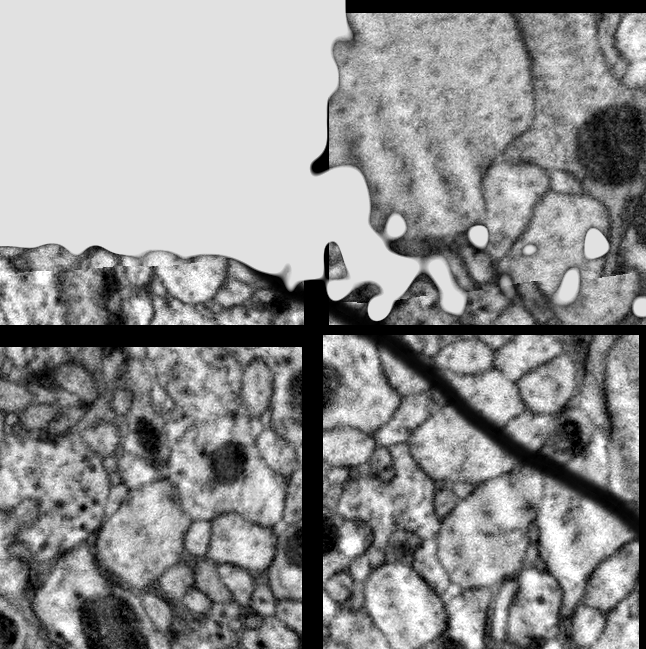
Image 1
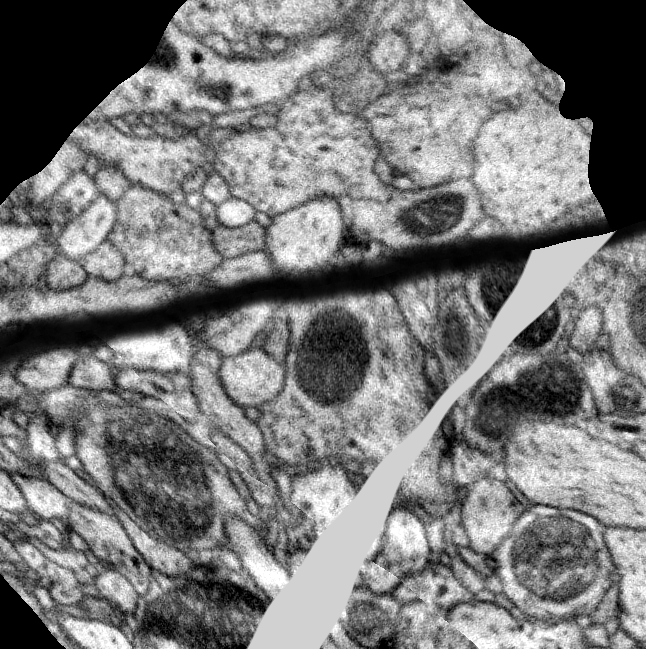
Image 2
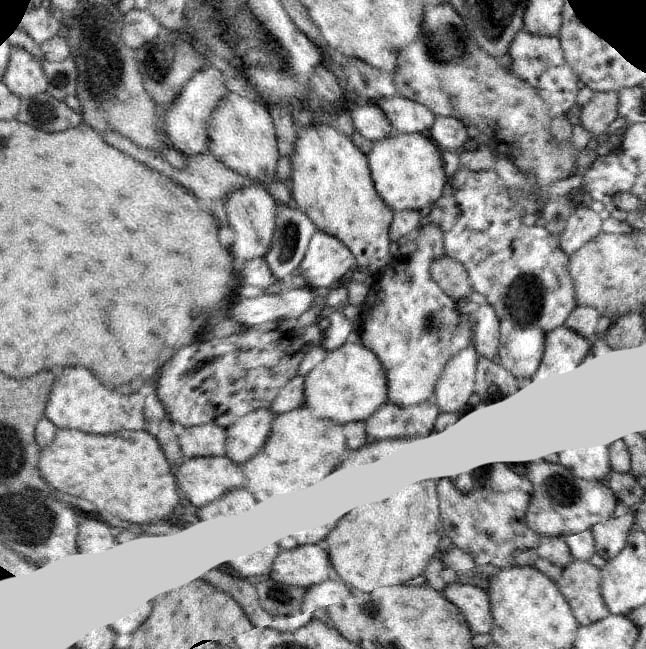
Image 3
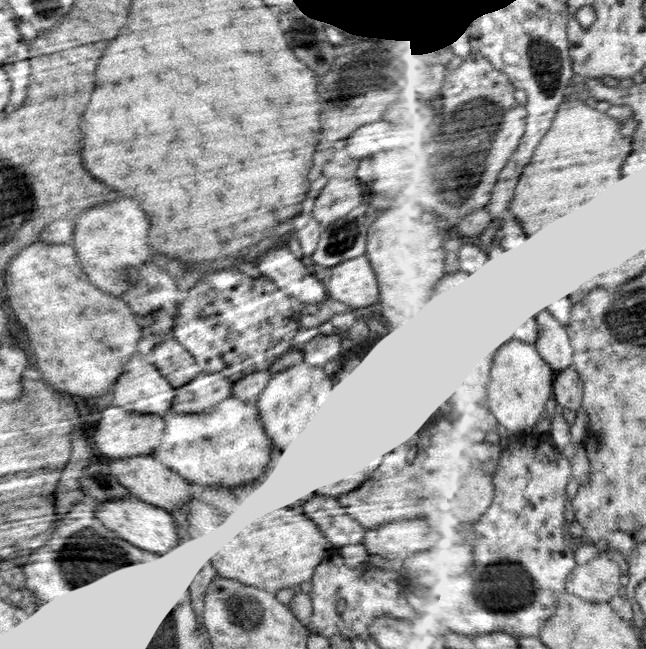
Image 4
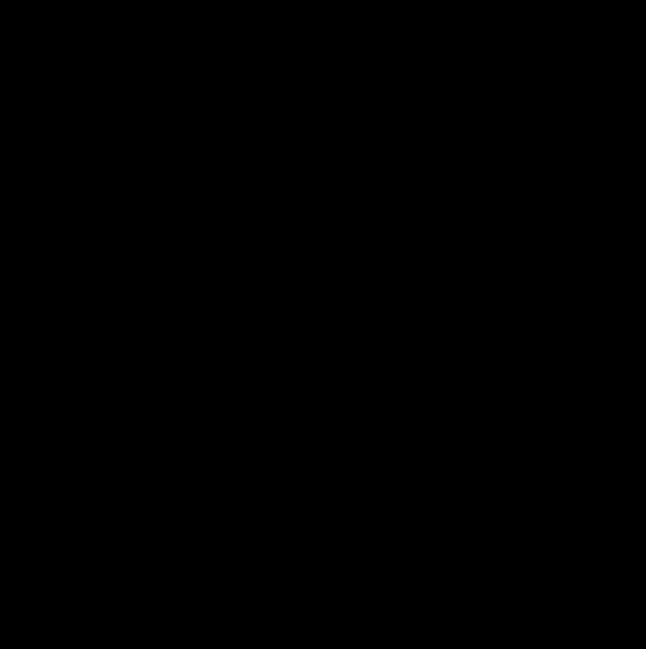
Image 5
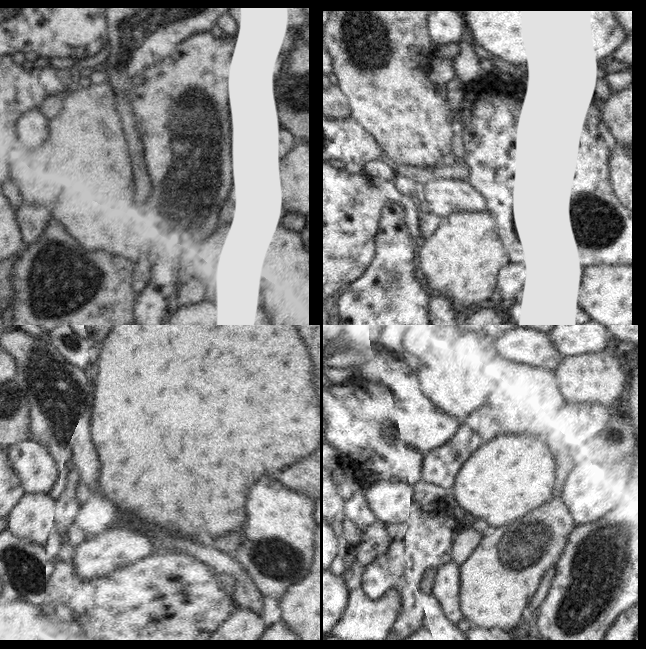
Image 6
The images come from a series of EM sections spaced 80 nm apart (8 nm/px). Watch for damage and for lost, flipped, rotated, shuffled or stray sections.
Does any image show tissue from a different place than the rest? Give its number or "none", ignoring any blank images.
2

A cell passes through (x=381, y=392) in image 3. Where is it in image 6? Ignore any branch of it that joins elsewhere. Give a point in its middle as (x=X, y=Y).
(x=458, y=378)

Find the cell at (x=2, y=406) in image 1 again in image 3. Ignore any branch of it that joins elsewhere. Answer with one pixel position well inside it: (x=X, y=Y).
(x=598, y=115)

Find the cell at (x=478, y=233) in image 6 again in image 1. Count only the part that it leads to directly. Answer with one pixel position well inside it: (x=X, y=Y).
(x=142, y=539)

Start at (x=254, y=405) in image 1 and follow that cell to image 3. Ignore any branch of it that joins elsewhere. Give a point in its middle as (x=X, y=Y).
(x=450, y=276)

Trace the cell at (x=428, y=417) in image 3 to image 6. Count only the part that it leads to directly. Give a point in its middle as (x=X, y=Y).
(x=441, y=466)

